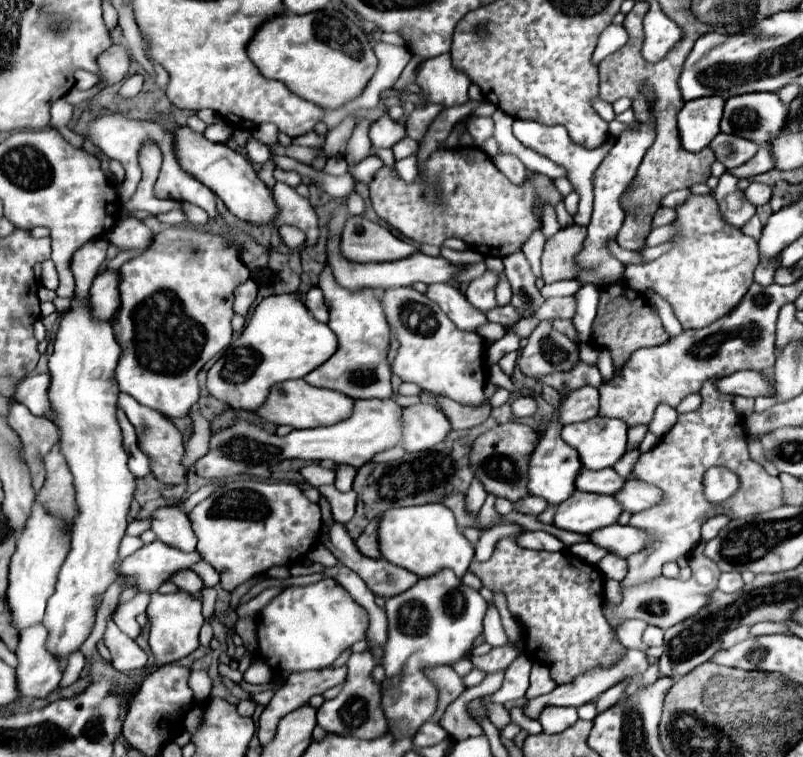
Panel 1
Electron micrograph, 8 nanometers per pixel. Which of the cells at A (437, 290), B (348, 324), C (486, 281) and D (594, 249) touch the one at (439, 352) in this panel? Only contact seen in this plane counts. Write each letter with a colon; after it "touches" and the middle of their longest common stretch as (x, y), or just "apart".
A: touches (447, 315)
B: touches (384, 312)
C: apart
D: apart

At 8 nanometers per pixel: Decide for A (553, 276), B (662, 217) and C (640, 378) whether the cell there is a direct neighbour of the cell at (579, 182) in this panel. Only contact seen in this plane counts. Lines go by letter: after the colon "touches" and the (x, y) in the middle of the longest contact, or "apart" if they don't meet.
A: touches (580, 224)
B: apart
C: apart

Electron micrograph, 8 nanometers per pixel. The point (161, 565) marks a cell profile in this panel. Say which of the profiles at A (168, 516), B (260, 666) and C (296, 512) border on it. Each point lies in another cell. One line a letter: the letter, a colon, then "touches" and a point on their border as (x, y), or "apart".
A: touches (174, 546)
B: apart
C: touches (200, 553)

